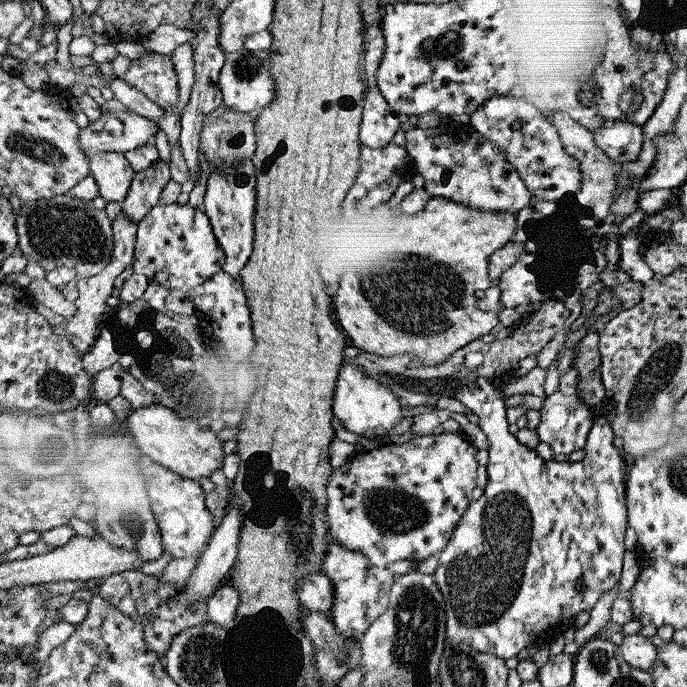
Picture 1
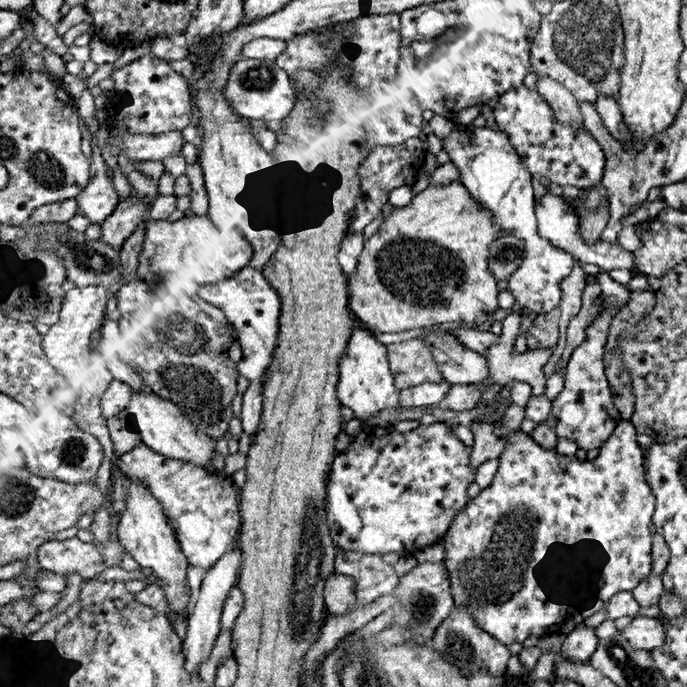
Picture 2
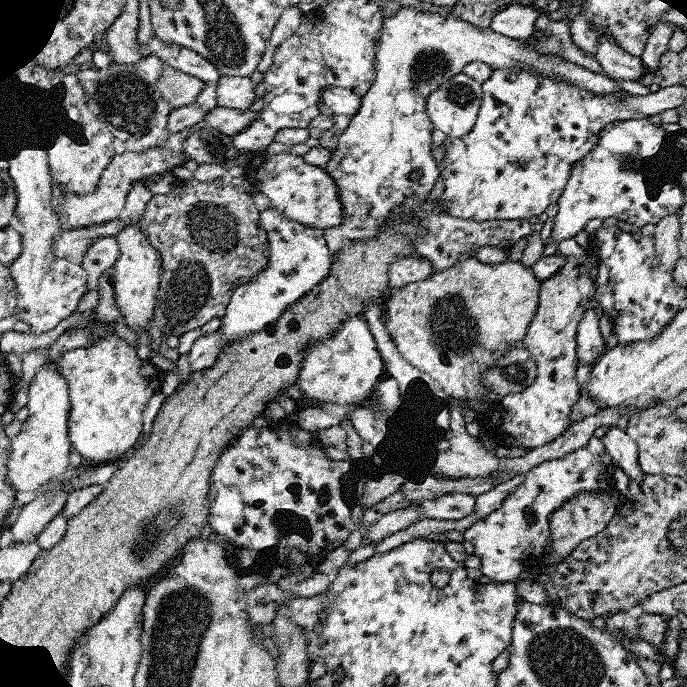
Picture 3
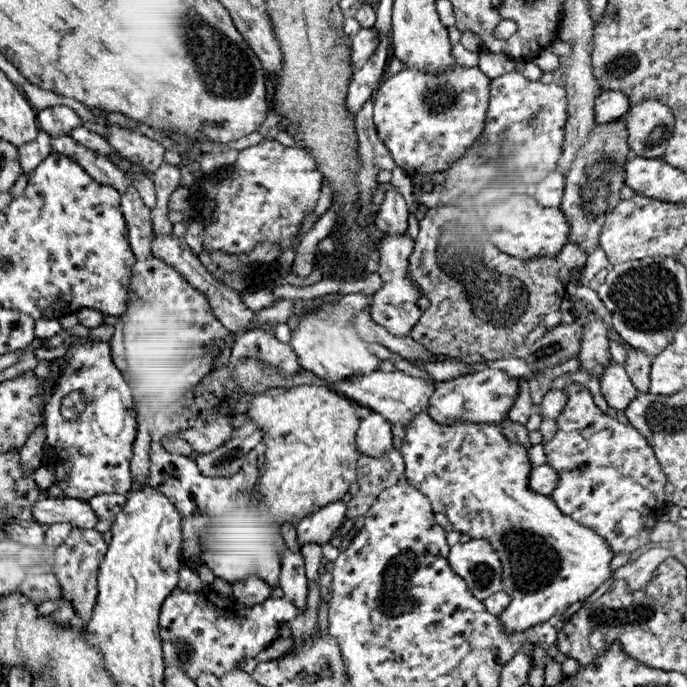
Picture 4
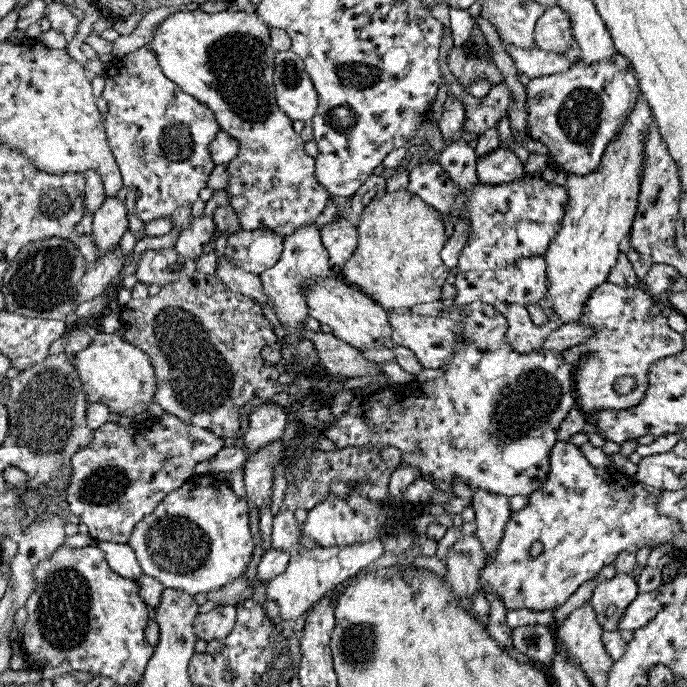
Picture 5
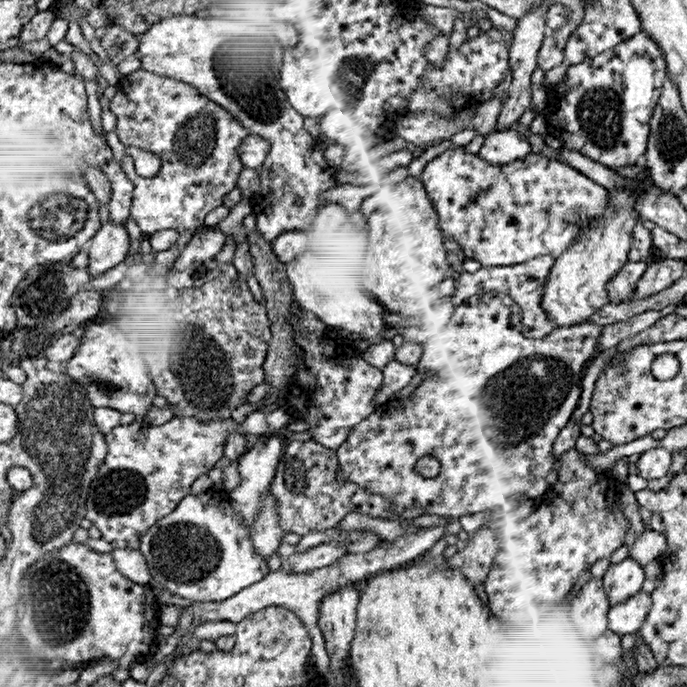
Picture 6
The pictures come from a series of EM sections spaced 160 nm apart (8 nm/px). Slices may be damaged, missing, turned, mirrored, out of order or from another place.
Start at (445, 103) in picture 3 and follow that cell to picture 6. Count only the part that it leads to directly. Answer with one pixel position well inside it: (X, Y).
(309, 91)

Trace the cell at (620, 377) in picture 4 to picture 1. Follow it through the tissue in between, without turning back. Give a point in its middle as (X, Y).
(114, 173)

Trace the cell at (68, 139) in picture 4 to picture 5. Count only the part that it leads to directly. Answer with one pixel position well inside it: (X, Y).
(492, 510)

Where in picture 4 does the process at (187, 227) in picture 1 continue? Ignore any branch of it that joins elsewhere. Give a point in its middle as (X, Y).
(481, 397)

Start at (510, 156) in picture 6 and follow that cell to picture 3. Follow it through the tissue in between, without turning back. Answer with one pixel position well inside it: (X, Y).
(590, 348)

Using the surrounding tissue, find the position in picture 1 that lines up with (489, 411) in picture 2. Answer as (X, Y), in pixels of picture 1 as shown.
(490, 419)

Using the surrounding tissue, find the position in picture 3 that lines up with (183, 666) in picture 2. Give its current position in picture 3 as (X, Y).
(12, 510)

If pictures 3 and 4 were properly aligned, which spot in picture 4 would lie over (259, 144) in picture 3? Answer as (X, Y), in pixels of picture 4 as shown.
(562, 383)

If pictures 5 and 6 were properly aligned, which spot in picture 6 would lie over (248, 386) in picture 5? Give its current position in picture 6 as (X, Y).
(250, 398)

